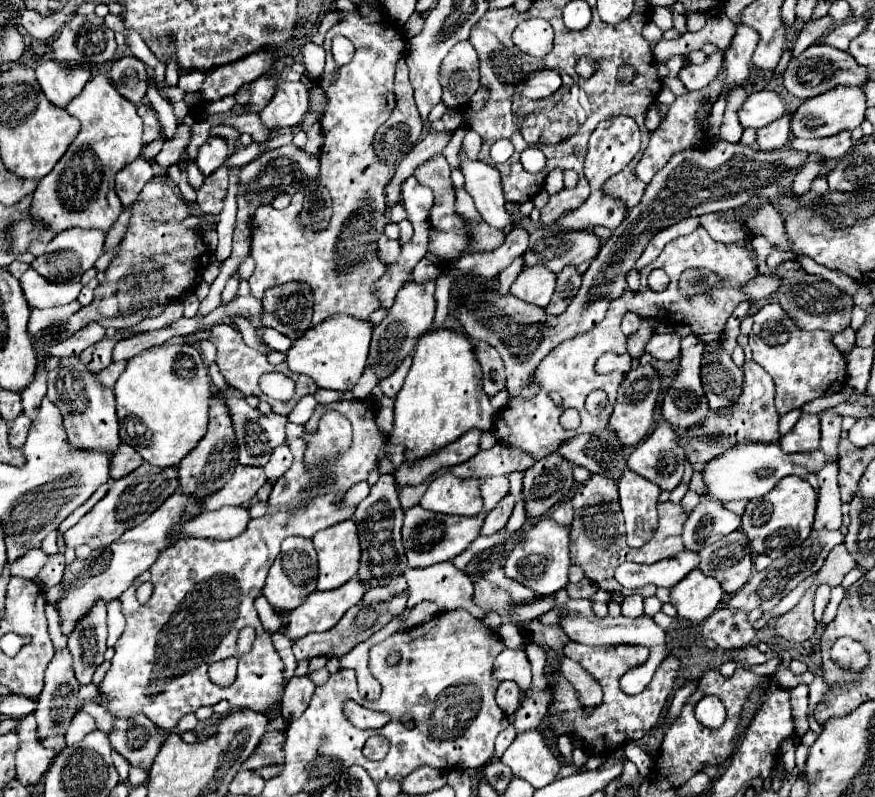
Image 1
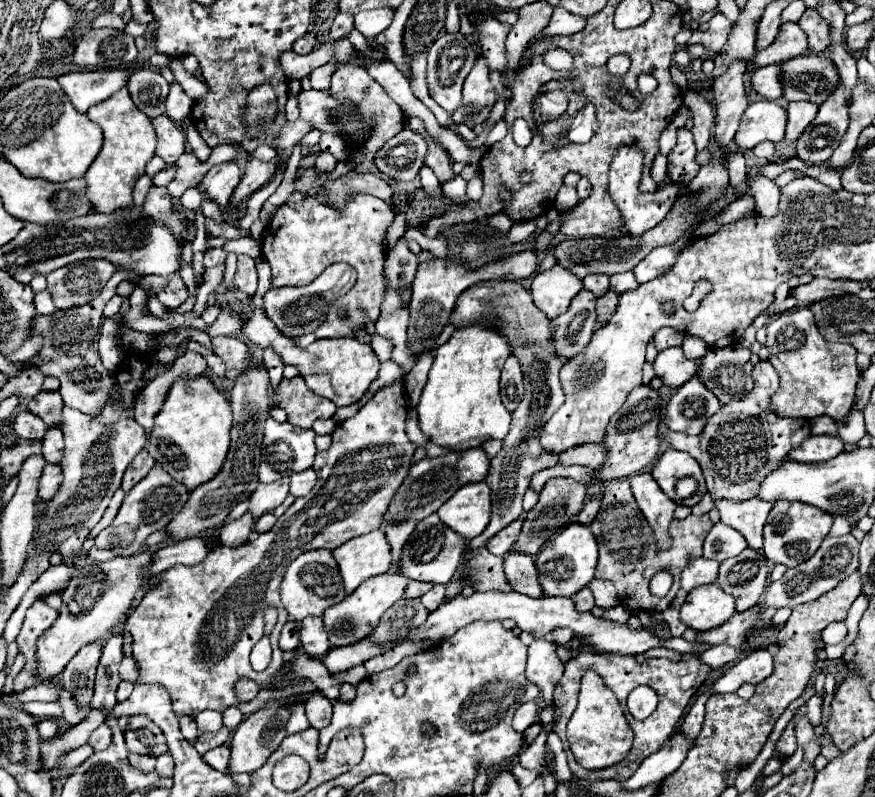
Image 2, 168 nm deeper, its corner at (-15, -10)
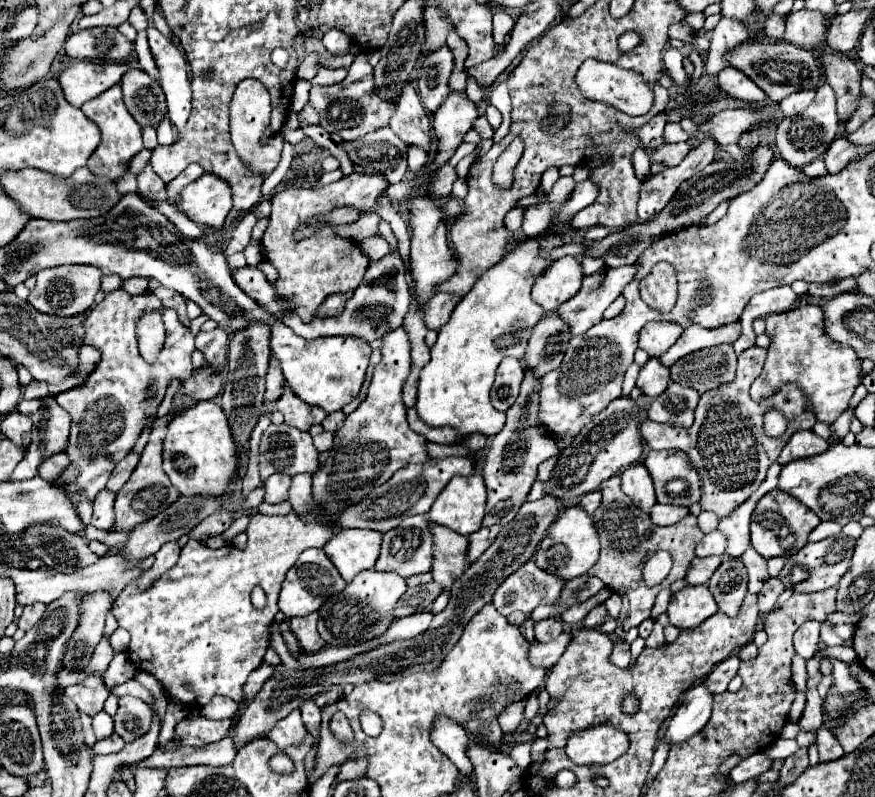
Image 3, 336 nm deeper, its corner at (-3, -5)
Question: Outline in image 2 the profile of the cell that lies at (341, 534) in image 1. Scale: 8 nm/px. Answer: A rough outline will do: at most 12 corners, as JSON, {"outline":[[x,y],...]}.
{"outline":[[382,529],[350,539],[332,555],[346,593],[386,573]]}

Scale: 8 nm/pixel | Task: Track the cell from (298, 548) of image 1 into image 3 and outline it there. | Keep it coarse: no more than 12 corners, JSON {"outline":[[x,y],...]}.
{"outline":[[310,548],[288,570],[278,606],[286,618],[316,612],[344,578]]}

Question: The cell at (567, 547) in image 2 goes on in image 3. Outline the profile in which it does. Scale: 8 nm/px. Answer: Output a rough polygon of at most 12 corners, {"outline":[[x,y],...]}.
{"outline":[[570,506],[548,528],[536,566],[562,580],[596,564],[596,522]]}

